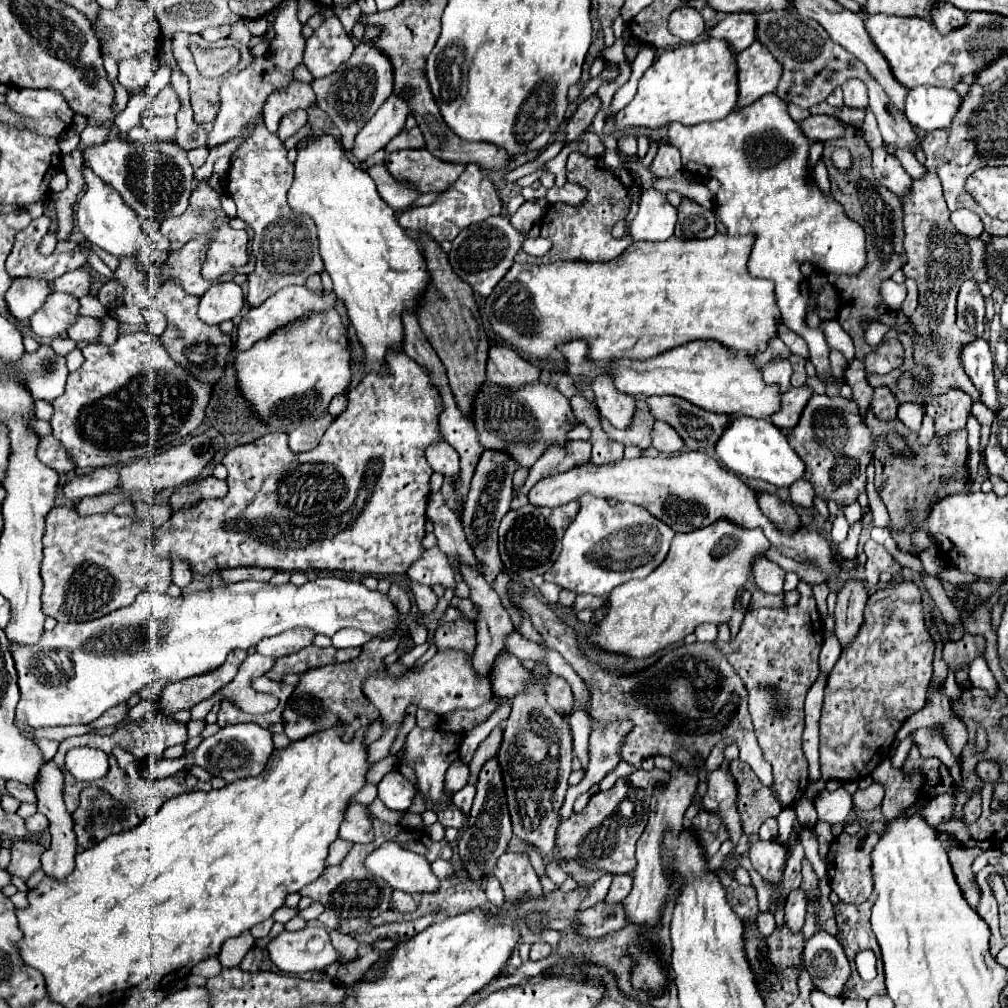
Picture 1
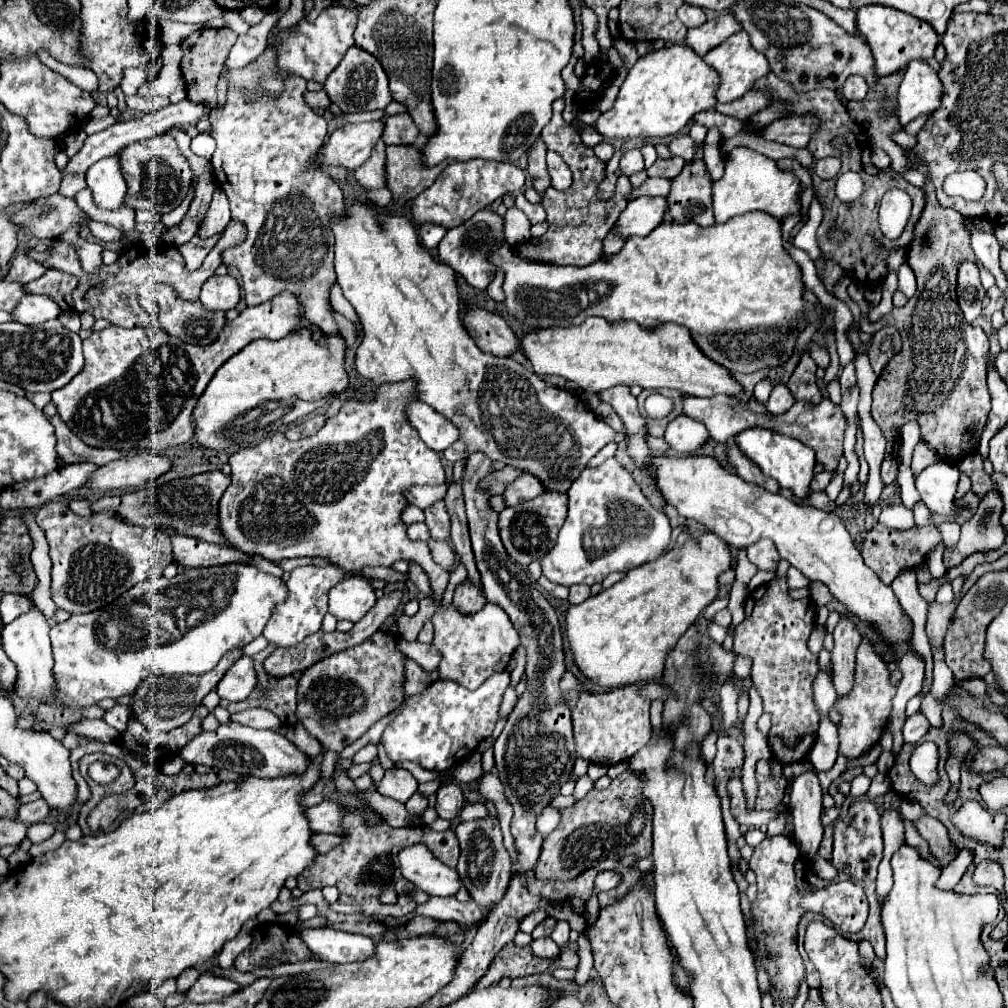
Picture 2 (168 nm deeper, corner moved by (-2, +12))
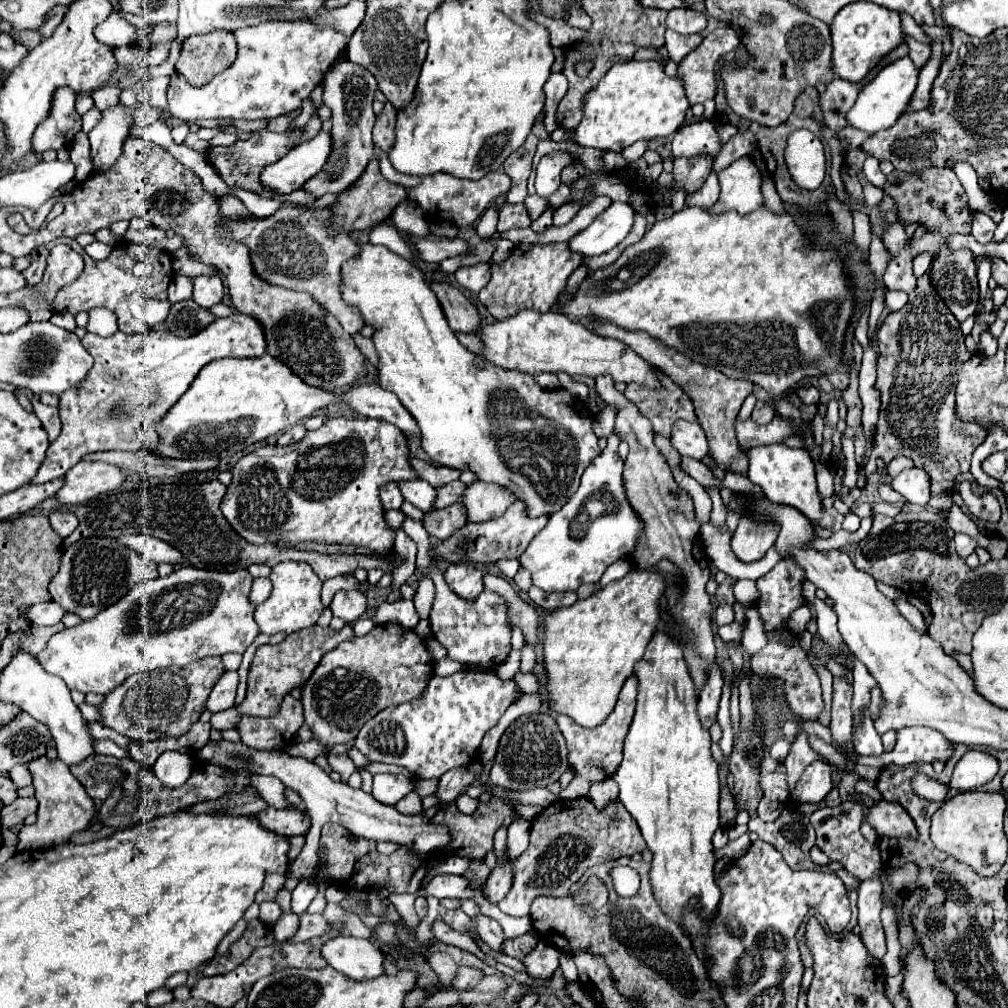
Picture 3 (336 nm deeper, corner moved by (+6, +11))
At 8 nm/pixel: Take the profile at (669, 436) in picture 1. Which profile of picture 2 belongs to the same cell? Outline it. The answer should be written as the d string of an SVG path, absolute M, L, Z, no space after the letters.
M678 416L674 422L668 424L664 434L668 446L678 454L692 454L700 450L708 442L708 438L710 434L706 426L688 416Z

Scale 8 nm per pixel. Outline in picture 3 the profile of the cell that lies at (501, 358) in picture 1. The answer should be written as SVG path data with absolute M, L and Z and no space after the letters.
M432 283L432 289L444 309L448 325L456 333L478 333L482 327L480 313L474 303L470 303L464 293L448 283Z

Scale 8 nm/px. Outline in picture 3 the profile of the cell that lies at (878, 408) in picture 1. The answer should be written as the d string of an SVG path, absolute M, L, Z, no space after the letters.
M930 269L918 277L918 283L916 283L916 289L908 295L908 303L896 311L896 313L890 313L884 323L880 325L880 329L876 331L876 341L878 341L878 391L880 391L880 415L878 415L878 423L876 423L876 431L874 431L874 437L872 437L872 457L874 459L882 459L884 465L888 465L894 457L910 457L914 461L916 467L922 467L924 471L928 471L930 479L932 479L932 495L942 495L946 491L952 491L954 487L954 479L958 473L966 473L970 469L970 459L972 459L972 453L974 449L984 441L986 437L986 429L982 429L982 425L978 425L976 421L962 421L958 417L958 411L956 411L956 385L958 385L958 369L960 365L964 365L974 353L968 351L966 343L964 343L964 335L962 335L962 329L960 329L960 323L956 321L956 317L952 315L952 311L944 305L944 301L938 297L938 293L934 291L932 287L932 279L930 279Z

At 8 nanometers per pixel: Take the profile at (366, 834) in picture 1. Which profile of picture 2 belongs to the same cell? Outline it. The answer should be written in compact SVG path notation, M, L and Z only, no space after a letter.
M324 800L312 808L306 808L306 820L308 820L308 826L314 834L322 834L322 832L338 834L338 832L342 832L342 828L340 828L342 812L334 802Z

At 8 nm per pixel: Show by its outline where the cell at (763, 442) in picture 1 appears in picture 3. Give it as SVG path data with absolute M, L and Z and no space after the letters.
M786 445L754 447L748 451L748 461L750 461L748 477L764 489L766 499L782 505L792 505L800 513L804 513L812 523L820 523L822 527L832 525L832 517L820 505L814 477L814 461L806 449L792 449Z

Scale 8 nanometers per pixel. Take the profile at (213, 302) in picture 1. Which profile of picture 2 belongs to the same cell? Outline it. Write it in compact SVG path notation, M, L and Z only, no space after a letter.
M210 276L200 294L200 302L206 310L230 310L240 300L240 286L232 276Z

